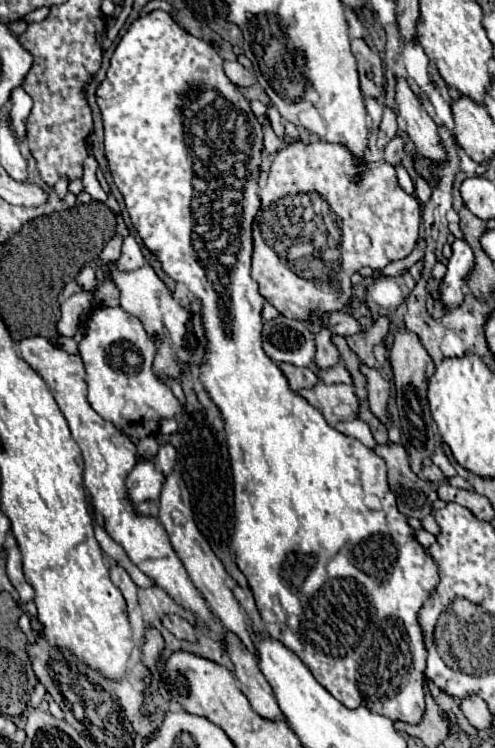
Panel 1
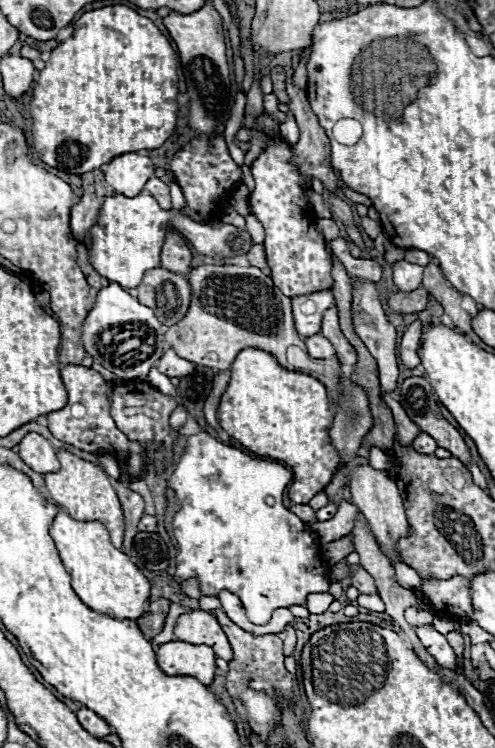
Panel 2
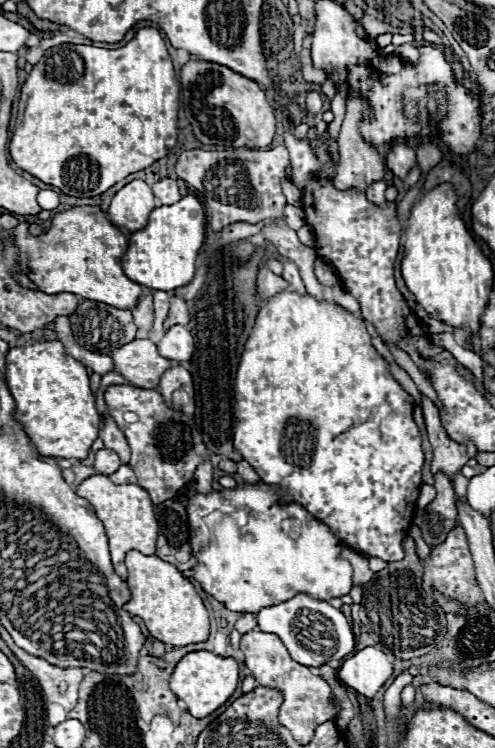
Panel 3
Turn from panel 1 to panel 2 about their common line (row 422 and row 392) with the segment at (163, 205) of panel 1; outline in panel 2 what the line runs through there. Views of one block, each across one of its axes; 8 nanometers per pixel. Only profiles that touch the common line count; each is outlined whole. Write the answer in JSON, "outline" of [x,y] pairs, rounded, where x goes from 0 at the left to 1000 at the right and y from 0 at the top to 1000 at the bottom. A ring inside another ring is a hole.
{"outline":[[[521,465],[489,468],[465,497],[469,503],[440,545],[444,570],[505,604],[578,620],[594,631],[582,650],[586,668],[622,674],[675,642],[687,620],[687,607],[667,586],[675,540],[663,535],[659,516],[626,500],[570,492],[545,471]]]}

